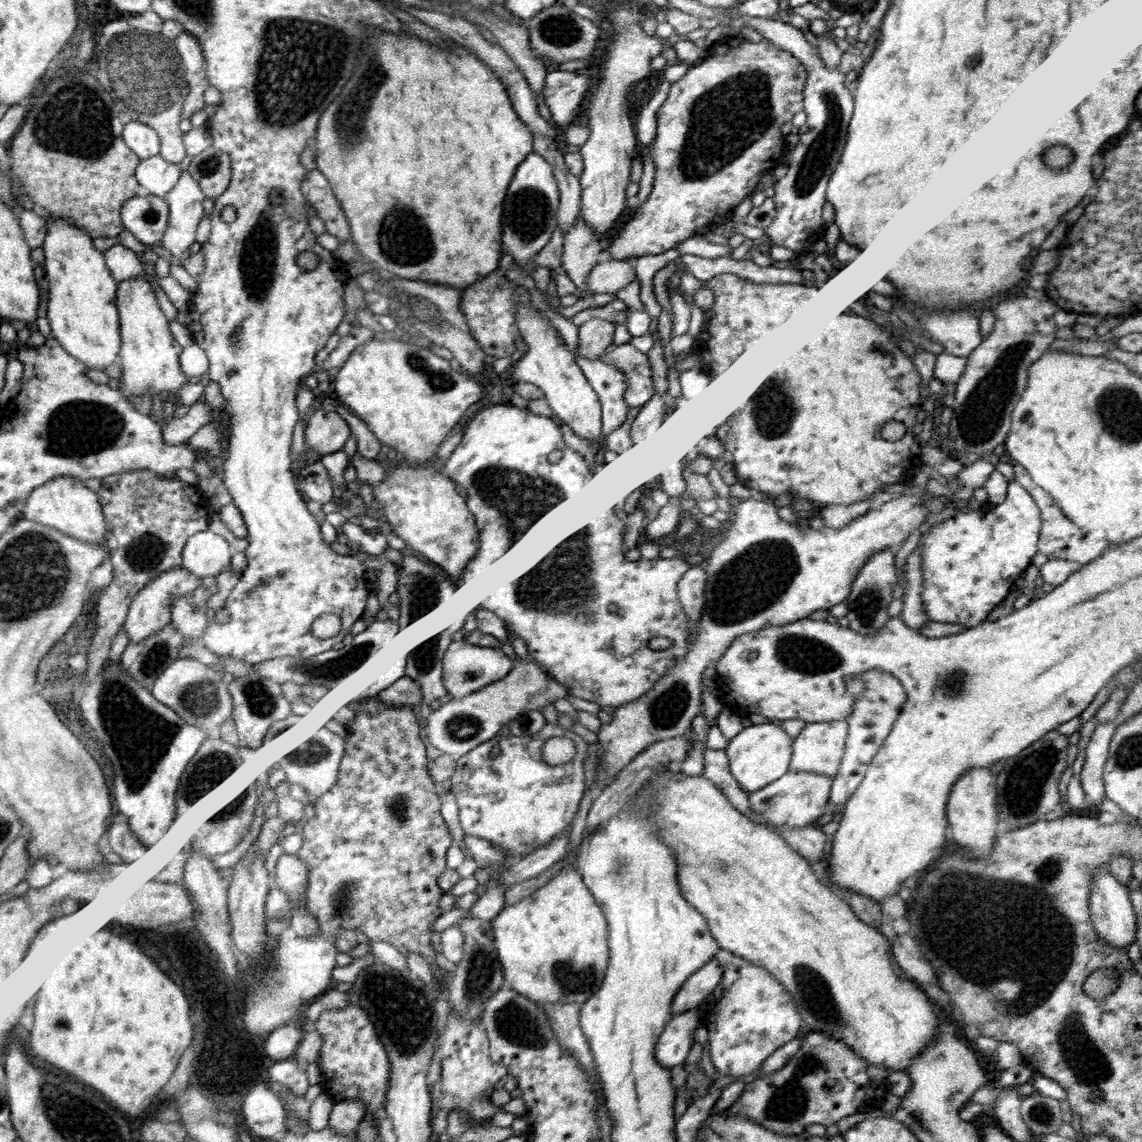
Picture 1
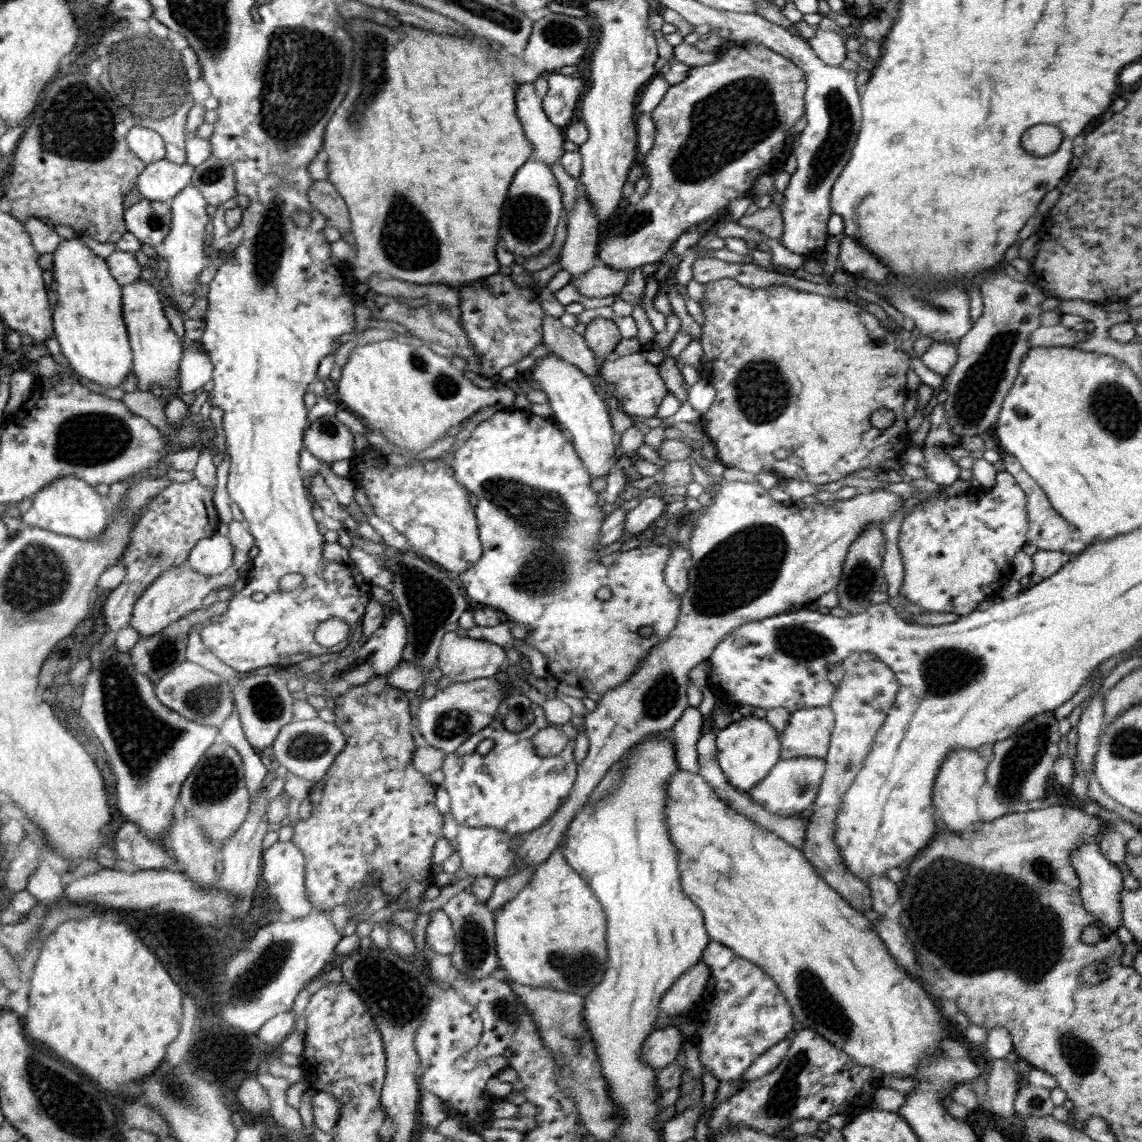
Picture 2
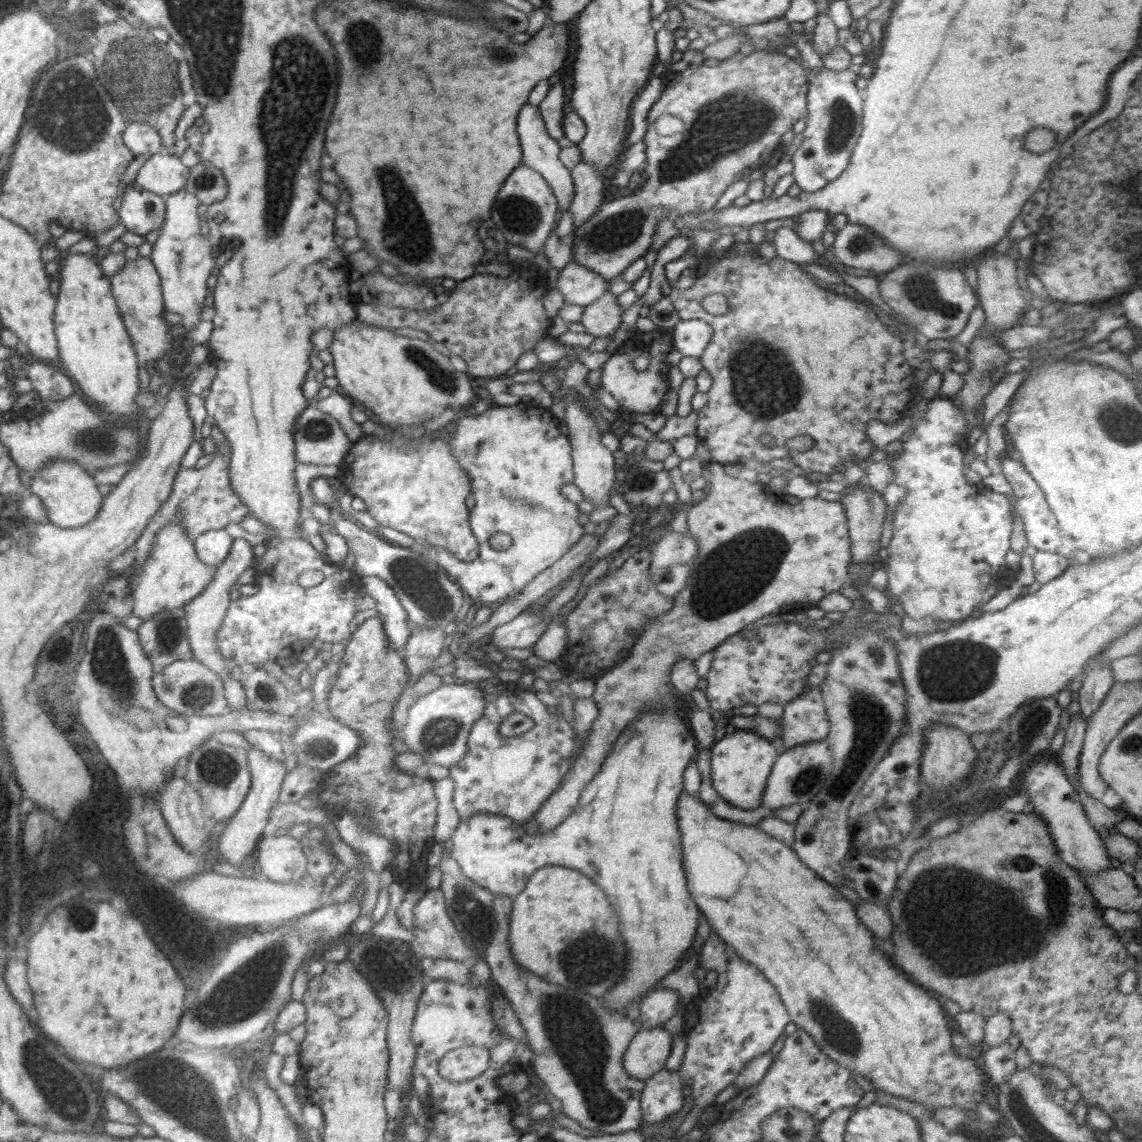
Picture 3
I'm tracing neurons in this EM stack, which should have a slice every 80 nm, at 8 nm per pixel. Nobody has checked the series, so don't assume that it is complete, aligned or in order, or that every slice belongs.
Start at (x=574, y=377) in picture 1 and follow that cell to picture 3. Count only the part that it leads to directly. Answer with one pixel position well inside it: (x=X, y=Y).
(x=594, y=465)

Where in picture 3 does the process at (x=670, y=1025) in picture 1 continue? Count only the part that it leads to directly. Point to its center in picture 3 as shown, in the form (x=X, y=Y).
(x=649, y=1050)

